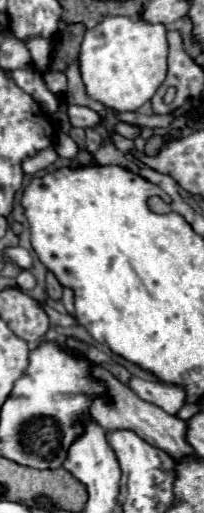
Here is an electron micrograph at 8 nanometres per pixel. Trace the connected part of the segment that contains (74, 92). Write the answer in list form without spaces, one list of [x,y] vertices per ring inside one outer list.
[[[73,62],[69,68],[67,68],[67,80],[69,80],[69,86],[67,86],[67,102],[69,104],[75,104],[75,106],[87,106],[91,110],[95,110],[101,118],[105,118],[107,110],[103,104],[91,100],[87,94],[85,94],[85,88],[83,88],[83,82],[81,82],[81,76],[79,76],[79,70],[77,70],[77,62]]]

